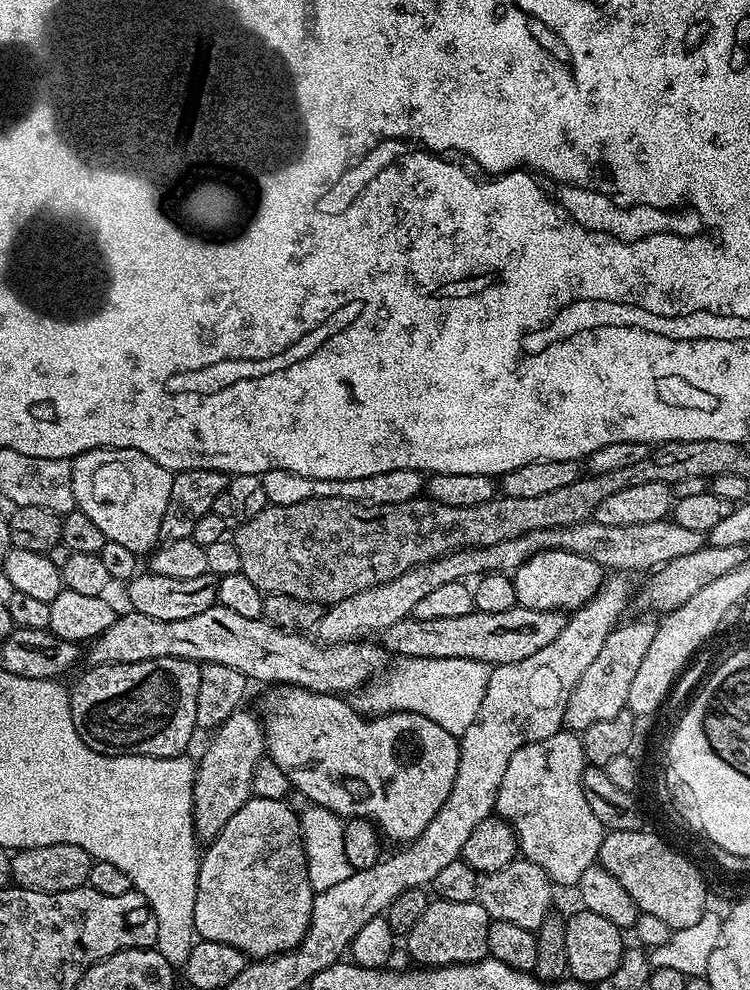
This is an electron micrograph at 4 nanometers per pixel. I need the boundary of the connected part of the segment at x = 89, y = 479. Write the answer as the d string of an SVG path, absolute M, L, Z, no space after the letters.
M95 448L72 460L76 508L96 523L105 540L118 542L138 554L151 553L157 547L172 478L173 473L158 466L154 458L129 448Z

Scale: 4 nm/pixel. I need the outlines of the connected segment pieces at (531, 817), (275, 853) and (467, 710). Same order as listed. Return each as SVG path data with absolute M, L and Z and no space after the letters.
M561 730L550 738L542 738L542 742L534 742L522 746L510 758L510 766L506 766L506 774L502 778L502 786L498 786L495 815L507 824L511 824L516 832L518 852L521 857L546 870L553 885L579 885L582 874L597 863L600 847L604 841L606 829L598 818L594 818L594 810L590 810L590 802L586 802L586 794L582 790L582 774L586 767L584 751L579 735L571 730Z
M250 798L242 806L242 810L238 810L238 814L234 814L234 818L230 818L230 822L226 822L226 826L222 826L222 834L214 837L205 848L208 849L205 852L203 849L202 855L200 856L200 873L196 879L196 901L194 902L196 936L202 940L213 940L214 942L222 942L223 944L234 946L248 958L277 956L283 952L289 952L291 948L297 948L310 926L312 898L314 895L310 876L307 873L307 856L304 853L304 839L301 836L300 817L297 809L293 808L291 803L285 802L284 800Z
M405 656L395 662L397 664L393 668L391 665L386 675L381 674L369 680L363 688L359 689L355 697L357 700L354 700L355 707L369 717L386 716L389 712L422 714L422 718L430 718L430 722L438 722L438 726L442 726L442 730L446 730L450 735L457 738L463 736L470 722L474 722L478 714L478 706L482 706L482 698L486 695L486 686L490 682L492 668L470 658L410 658Z

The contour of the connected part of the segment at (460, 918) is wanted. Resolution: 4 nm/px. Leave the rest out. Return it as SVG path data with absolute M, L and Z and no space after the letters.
M433 899L423 912L422 918L414 922L406 937L408 952L420 966L445 968L447 964L473 964L489 959L486 934L490 917L482 910L479 900L450 902Z

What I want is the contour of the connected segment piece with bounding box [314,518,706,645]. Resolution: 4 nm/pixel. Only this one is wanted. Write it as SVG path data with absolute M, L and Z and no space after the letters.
M593 518L574 526L530 530L530 534L522 534L494 546L447 552L445 556L439 556L429 564L419 564L416 568L406 570L406 574L398 574L398 578L390 582L370 586L370 590L358 590L358 594L350 594L350 598L342 598L342 602L325 607L314 632L325 645L363 641L367 632L379 634L385 628L394 626L394 622L411 616L420 599L426 598L426 594L431 594L433 590L438 590L438 586L446 586L446 582L468 582L490 572L512 574L522 566L522 562L546 550L582 554L601 564L605 570L633 574L632 572L640 572L646 568L655 570L662 564L674 562L674 558L694 554L694 550L705 547L705 544L705 533L678 526L678 522L671 518L658 522L638 522L634 526L602 526Z

